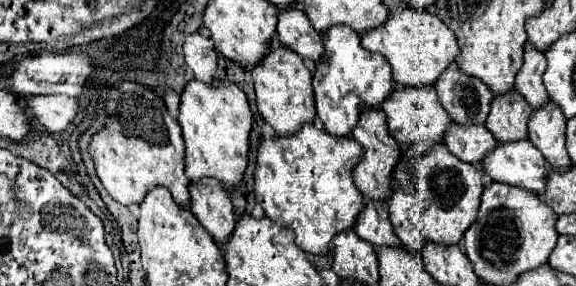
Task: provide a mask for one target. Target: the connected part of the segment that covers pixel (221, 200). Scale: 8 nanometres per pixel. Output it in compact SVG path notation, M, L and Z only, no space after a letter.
M201 179L197 183L191 183L191 213L201 221L201 225L211 233L217 245L223 245L225 239L229 239L229 233L233 233L235 213L229 195L225 193L223 185L219 185L215 179Z

